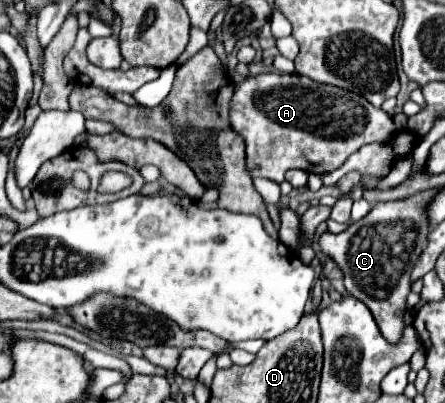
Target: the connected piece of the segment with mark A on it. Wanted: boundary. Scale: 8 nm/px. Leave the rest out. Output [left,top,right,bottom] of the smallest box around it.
[229,72,397,182]

